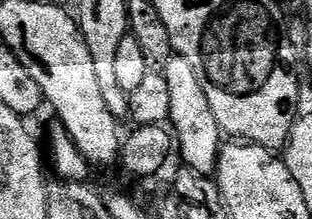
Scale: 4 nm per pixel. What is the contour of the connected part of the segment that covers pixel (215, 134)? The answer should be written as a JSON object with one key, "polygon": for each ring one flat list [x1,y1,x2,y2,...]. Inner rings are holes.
{"polygon":[[174,55,163,66,163,76,166,79,168,102,170,103,167,121,171,126,172,136,175,138,176,152,178,154,181,152,182,162,180,164,196,173,216,174,223,134,219,123,215,123,215,115,211,115,207,95,203,92,203,87,199,83,198,77,195,76,191,63,187,63,187,59]]}

